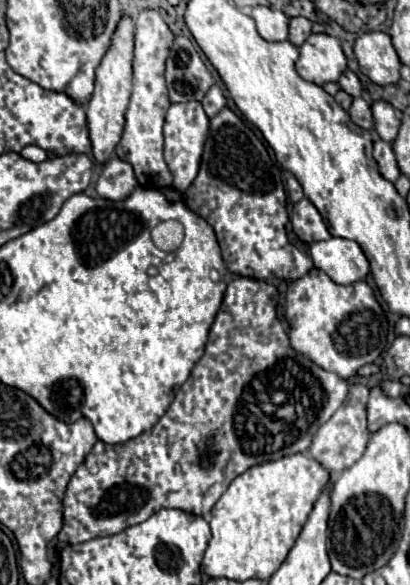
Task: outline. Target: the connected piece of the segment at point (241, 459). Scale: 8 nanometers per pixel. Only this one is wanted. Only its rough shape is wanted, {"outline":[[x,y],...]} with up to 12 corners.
{"outline":[[236,277],[150,431],[98,441],[58,539],[310,449],[350,381],[290,347],[278,289]]}

